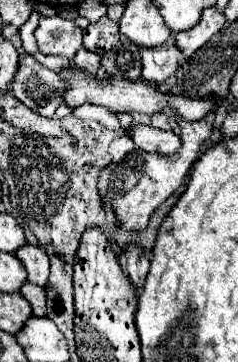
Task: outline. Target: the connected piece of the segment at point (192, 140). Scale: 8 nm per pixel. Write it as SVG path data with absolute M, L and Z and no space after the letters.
M208 115L204 123L178 121L178 125L182 127L182 133L180 133L182 149L174 155L156 155L156 153L146 153L146 151L132 151L132 153L124 155L118 163L110 163L110 165L100 169L100 175L98 175L100 197L104 201L104 207L114 211L116 223L122 231L140 233L148 225L148 219L154 213L154 209L160 207L178 189L178 185L182 185L192 163L198 159L202 143L212 133L212 123L214 123L214 115Z

